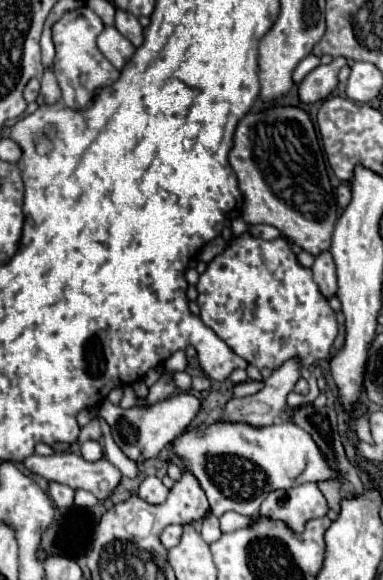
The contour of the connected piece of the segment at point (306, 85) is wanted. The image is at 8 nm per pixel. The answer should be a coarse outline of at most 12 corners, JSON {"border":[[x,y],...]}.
{"border":[[346,58],[320,64],[300,82],[300,100],[332,94]]}

